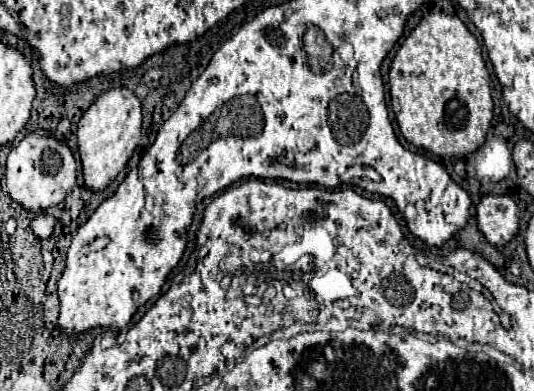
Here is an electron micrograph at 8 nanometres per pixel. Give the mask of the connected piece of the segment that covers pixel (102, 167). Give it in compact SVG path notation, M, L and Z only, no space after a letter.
M125 86L111 88L97 96L97 100L83 112L77 124L79 154L83 164L85 186L91 190L105 190L109 182L125 168L133 150L141 140L141 102Z

